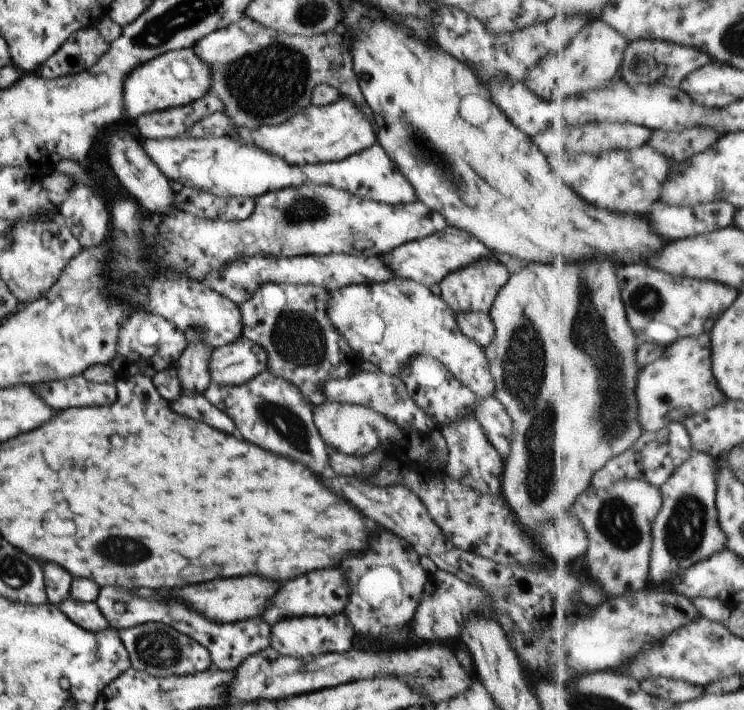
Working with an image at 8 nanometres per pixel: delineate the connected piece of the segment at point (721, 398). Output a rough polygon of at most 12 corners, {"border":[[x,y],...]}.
{"border":[[712,336],[687,337],[642,368],[644,431],[684,423],[728,397]]}

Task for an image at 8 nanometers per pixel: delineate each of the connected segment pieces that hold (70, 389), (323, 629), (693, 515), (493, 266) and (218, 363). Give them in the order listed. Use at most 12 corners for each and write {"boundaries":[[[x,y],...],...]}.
{"boundaries":[[[81,375],[34,388],[51,408],[102,407],[117,400],[114,383]],[[343,613],[284,618],[270,647],[294,658],[354,648]],[[694,450],[661,487],[652,580],[728,550],[720,457]],[[494,253],[448,274],[454,314],[489,313],[510,276]],[[243,335],[214,349],[209,376],[240,385],[267,371],[261,345]]]}

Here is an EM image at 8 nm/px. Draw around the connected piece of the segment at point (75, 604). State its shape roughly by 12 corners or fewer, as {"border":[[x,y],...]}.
{"border":[[68,596],[57,608],[82,629],[110,627],[95,603]]}

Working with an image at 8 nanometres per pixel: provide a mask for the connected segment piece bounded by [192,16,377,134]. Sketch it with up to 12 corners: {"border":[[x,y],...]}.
{"border":[[245,16],[192,48],[229,122],[252,131],[325,83],[377,125],[336,30]]}

